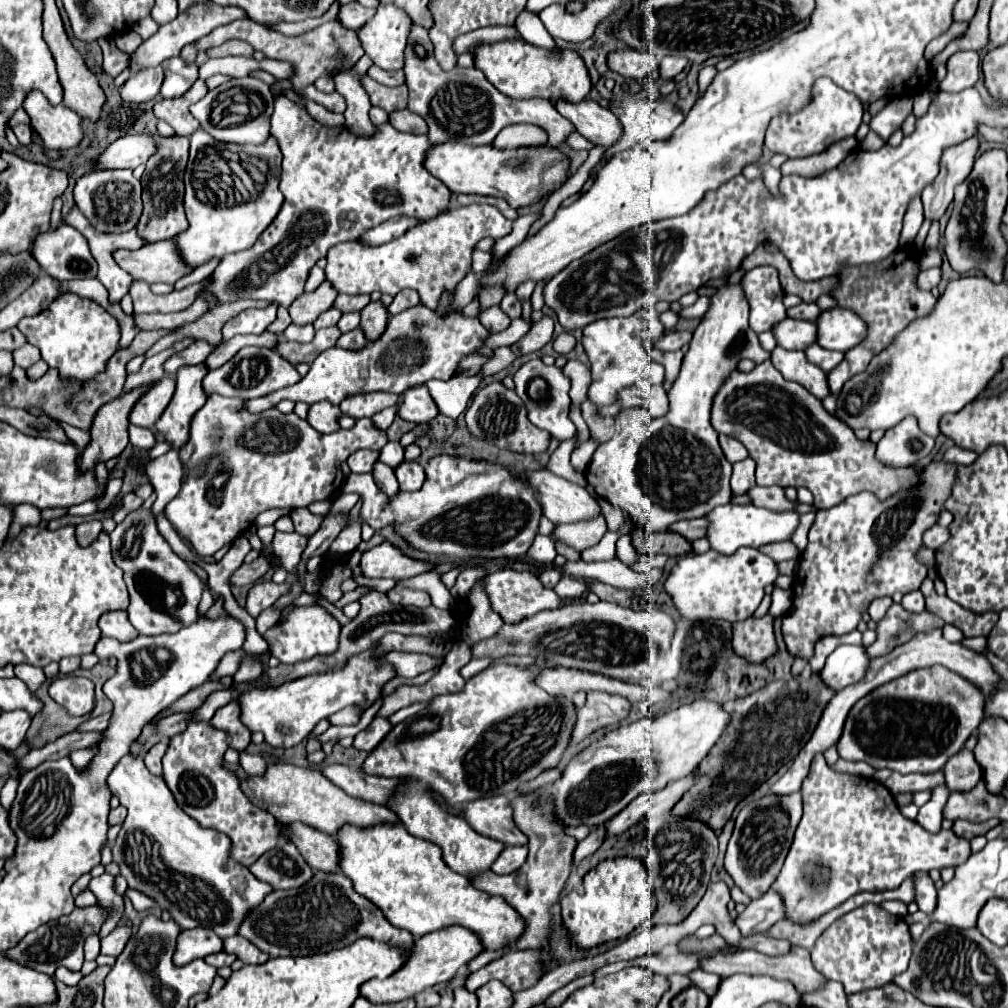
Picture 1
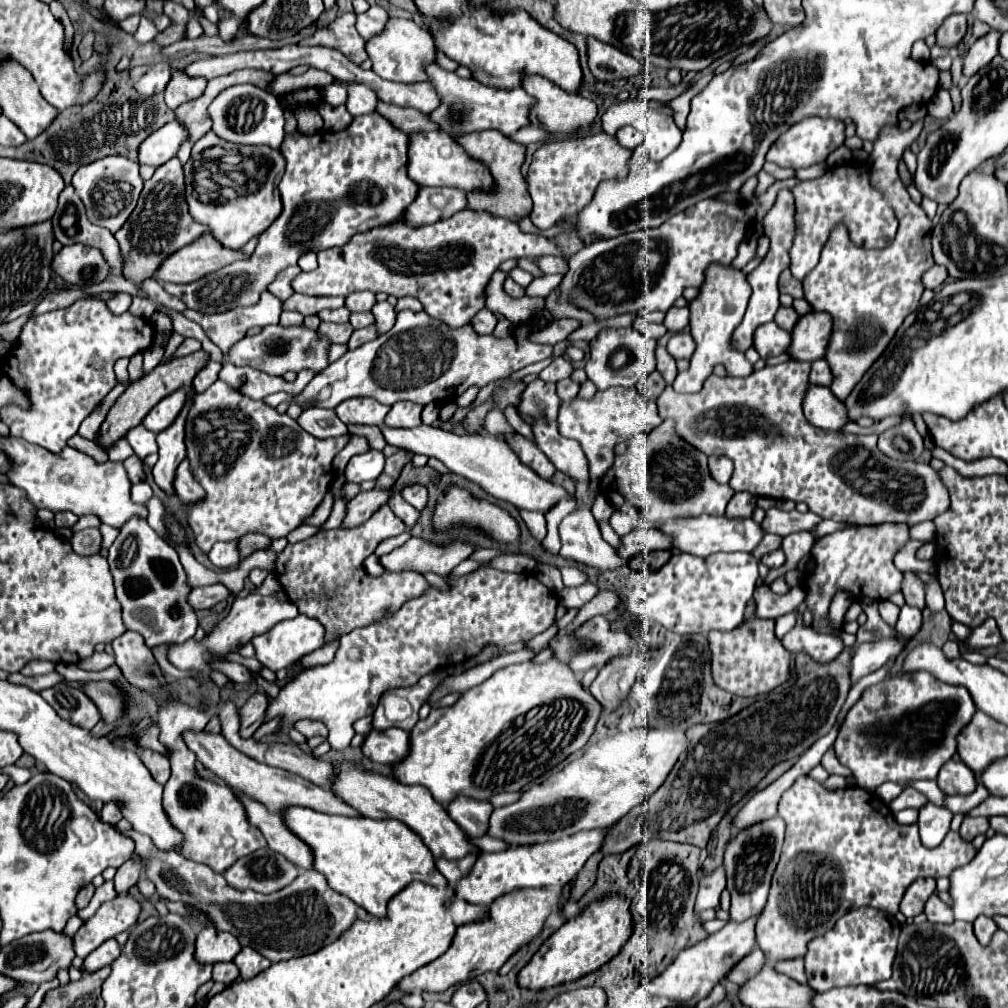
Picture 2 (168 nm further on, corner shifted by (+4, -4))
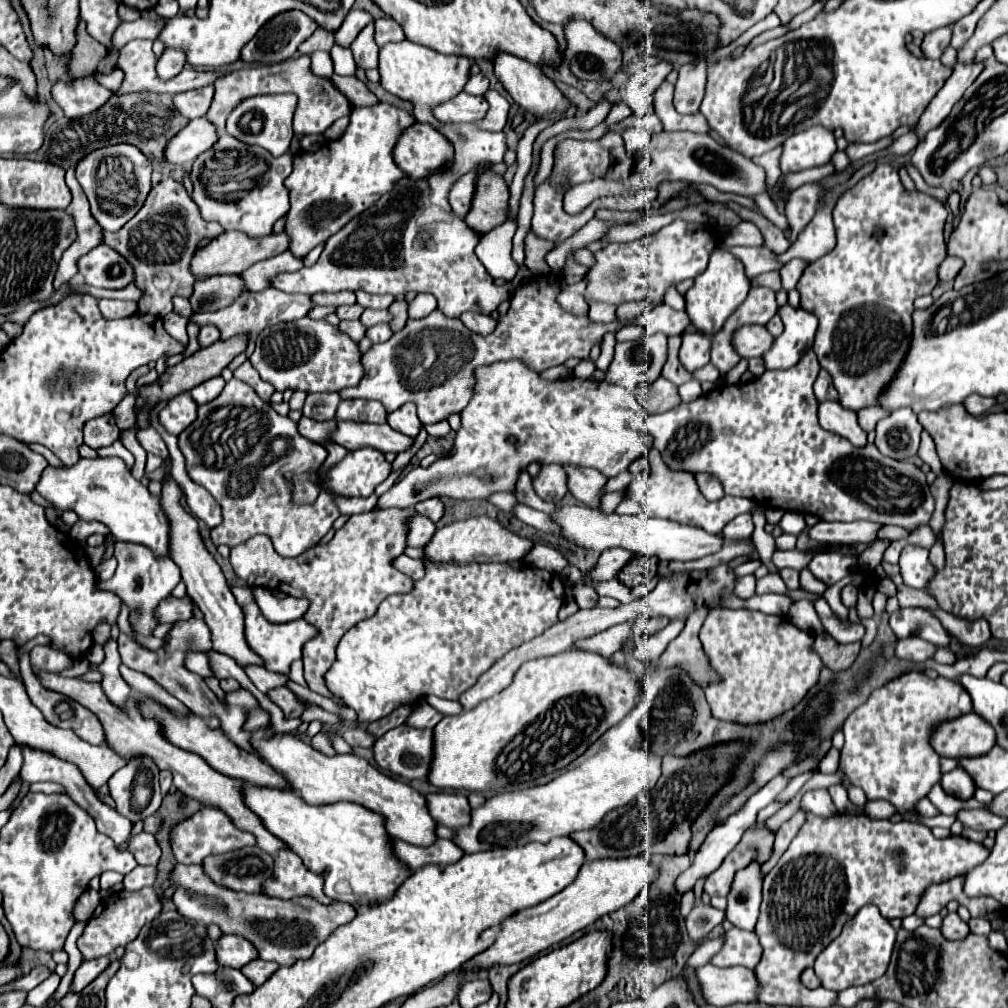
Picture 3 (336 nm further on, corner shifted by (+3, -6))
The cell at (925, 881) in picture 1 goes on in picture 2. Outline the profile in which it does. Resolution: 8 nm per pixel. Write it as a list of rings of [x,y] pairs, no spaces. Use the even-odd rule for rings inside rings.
[[[933,893],[933,897],[929,897],[929,901],[925,903],[923,913],[927,915],[927,921],[931,923],[951,923],[953,921],[953,913],[951,909]]]

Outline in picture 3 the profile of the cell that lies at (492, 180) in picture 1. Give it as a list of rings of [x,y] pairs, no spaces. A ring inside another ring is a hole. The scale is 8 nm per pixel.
[[[414,123],[398,137],[392,157],[394,163],[412,179],[426,177],[446,163],[452,163],[452,143],[428,123]]]

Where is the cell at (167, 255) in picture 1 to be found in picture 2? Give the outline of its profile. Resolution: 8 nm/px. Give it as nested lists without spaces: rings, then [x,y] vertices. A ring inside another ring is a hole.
[[[211,235],[201,237],[177,253],[169,255],[163,263],[161,269],[157,269],[157,281],[165,283],[193,283],[199,277],[205,277],[217,269],[223,269],[225,265],[237,261],[237,259],[247,259],[241,251],[231,251],[221,247]]]

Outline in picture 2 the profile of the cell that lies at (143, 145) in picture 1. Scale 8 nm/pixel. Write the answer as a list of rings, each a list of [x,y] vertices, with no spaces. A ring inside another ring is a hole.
[[[171,121],[161,129],[153,131],[137,149],[139,165],[159,167],[171,157],[175,157],[179,145],[187,139],[187,131],[181,127],[179,121]]]

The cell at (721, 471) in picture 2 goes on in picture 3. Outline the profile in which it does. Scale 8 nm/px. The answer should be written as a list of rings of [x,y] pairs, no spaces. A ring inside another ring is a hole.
[[[698,473],[698,475],[696,475],[696,483],[698,483],[698,489],[702,491],[702,495],[704,495],[708,501],[718,501],[718,499],[724,497],[722,485],[720,485],[714,477],[710,477],[710,475],[706,475],[706,473]]]

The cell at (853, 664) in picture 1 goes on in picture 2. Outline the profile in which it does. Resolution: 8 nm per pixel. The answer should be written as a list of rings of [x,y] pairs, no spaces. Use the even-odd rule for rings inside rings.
[[[881,639],[873,643],[859,643],[853,647],[853,657],[849,663],[849,679],[851,683],[857,683],[861,677],[877,671],[887,663],[889,657],[899,655],[903,651],[903,645],[897,639]]]

